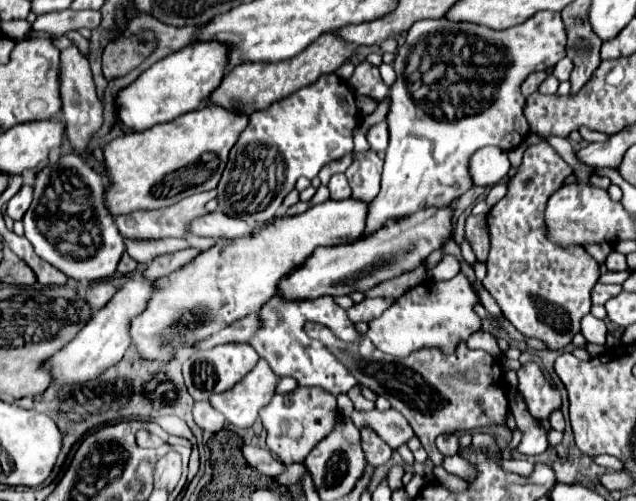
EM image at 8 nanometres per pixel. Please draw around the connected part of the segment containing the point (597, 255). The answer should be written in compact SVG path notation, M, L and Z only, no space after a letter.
M587 243L583 245L587 249L587 253L597 261L597 263L603 263L605 261L605 255L609 255L609 251L613 251L611 245L605 245L605 243Z

